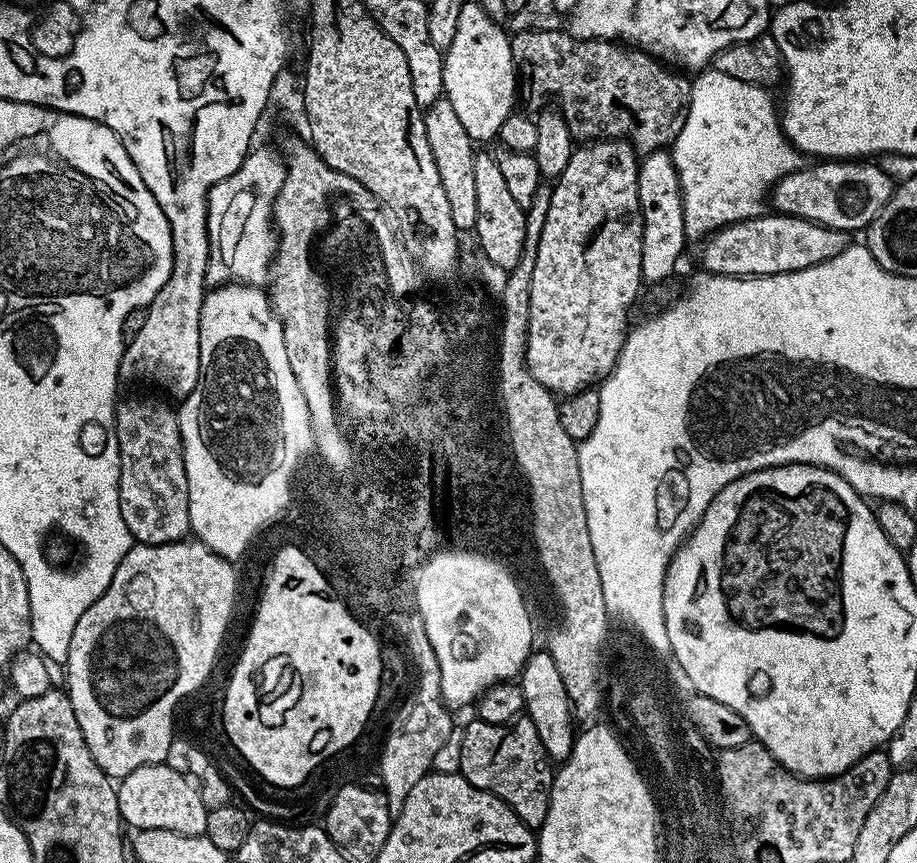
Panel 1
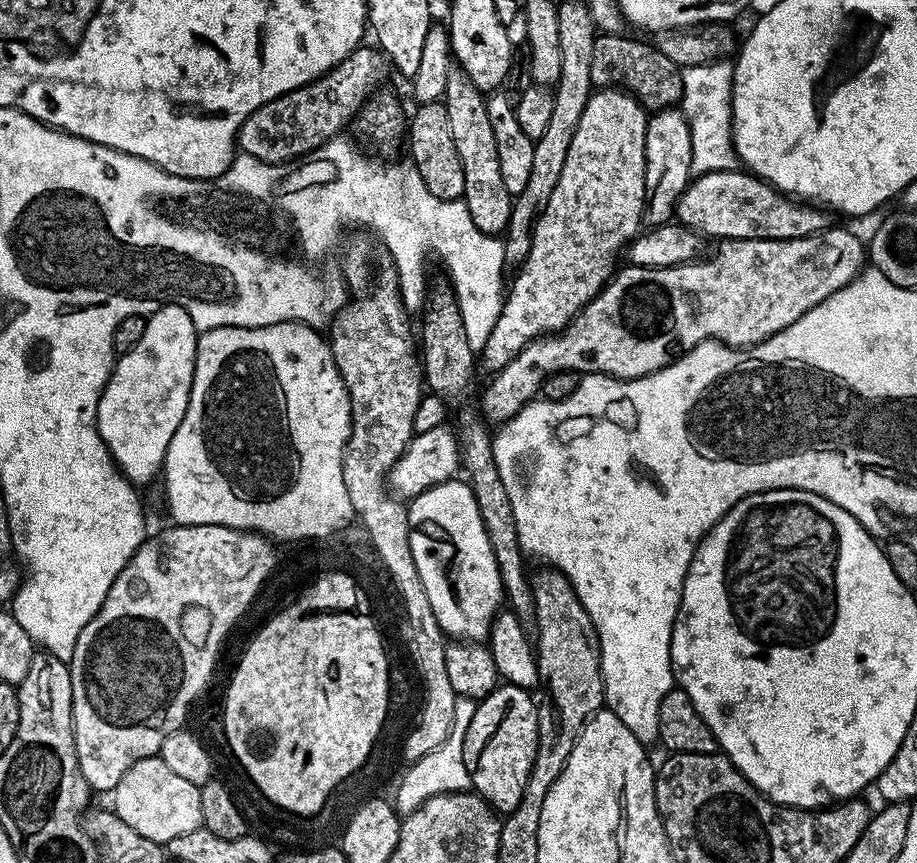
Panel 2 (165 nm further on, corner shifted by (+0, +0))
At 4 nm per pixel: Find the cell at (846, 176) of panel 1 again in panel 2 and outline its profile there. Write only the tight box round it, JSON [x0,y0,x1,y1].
[675,170,829,239]

